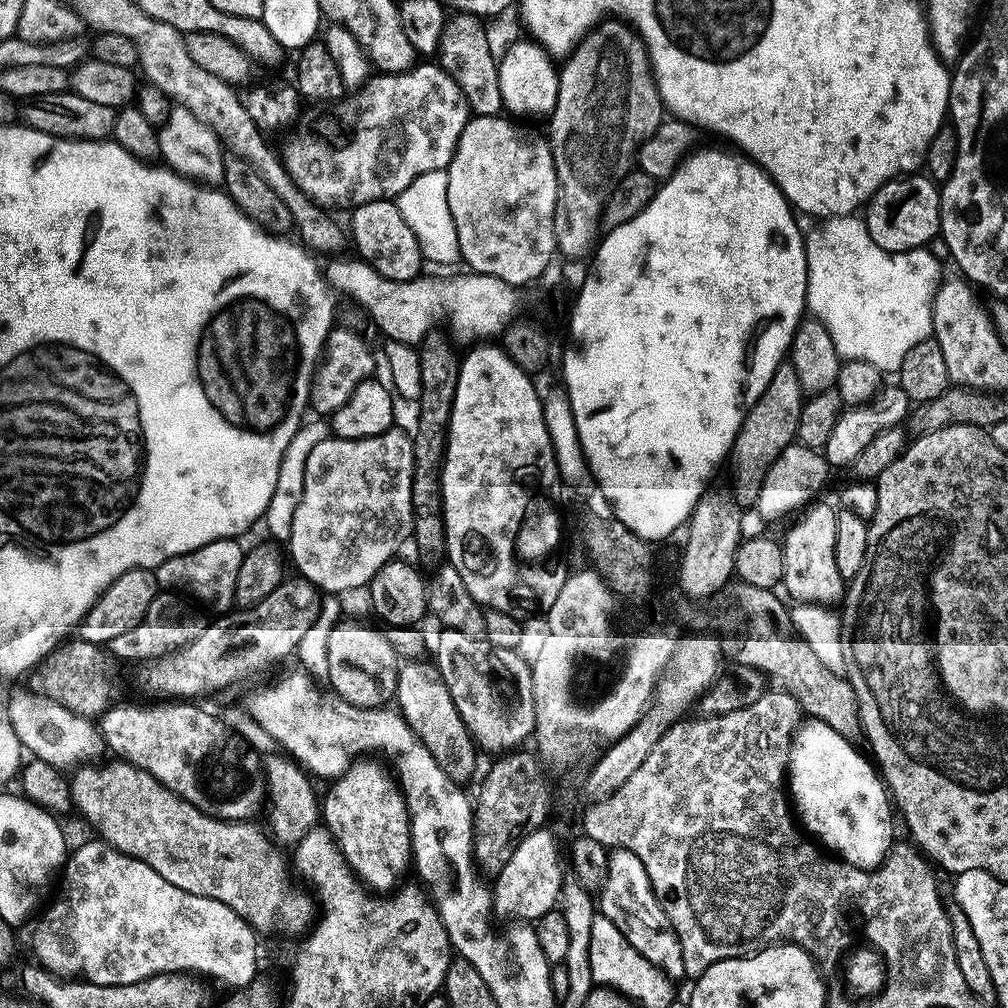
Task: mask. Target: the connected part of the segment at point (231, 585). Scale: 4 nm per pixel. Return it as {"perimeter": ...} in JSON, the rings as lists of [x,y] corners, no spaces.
{"perimeter":[[[235,539],[215,540],[201,548],[190,550],[186,554],[178,554],[174,558],[170,558],[166,562],[162,562],[154,569],[156,573],[156,582],[161,589],[175,590],[177,593],[185,594],[189,592],[196,600],[201,600],[204,604],[209,604],[212,608],[224,608],[220,610],[228,610],[233,607],[234,597],[236,594],[236,579],[238,578],[238,566],[242,566],[242,558],[245,549],[239,548]]]}

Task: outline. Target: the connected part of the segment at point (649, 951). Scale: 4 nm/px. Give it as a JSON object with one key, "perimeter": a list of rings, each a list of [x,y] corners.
{"perimeter":[[[613,848],[608,852],[608,869],[598,891],[598,912],[599,915],[610,918],[610,922],[614,922],[618,930],[622,930],[626,942],[630,942],[630,946],[634,946],[638,954],[661,968],[673,981],[680,982],[684,976],[684,952],[672,929],[674,920],[663,913],[644,865],[628,849]]]}

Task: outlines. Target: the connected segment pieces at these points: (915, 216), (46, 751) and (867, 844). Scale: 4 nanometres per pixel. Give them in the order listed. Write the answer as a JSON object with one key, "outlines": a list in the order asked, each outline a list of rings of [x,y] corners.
{"outlines":[[[[905,174],[897,179],[888,180],[872,195],[866,205],[866,223],[870,238],[887,252],[909,252],[915,248],[931,245],[932,239],[940,236],[940,188],[937,181],[924,174]]],[[[24,694],[19,700],[24,704],[24,720],[16,720],[15,724],[20,724],[17,737],[27,751],[28,748],[32,751],[35,759],[50,762],[50,766],[61,770],[72,770],[77,766],[91,765],[106,752],[104,736],[89,717],[75,716],[69,708],[62,707],[59,700],[43,694]]],[[[812,724],[812,728],[798,730],[798,735],[800,740],[796,740],[794,749],[796,760],[786,772],[796,775],[796,788],[790,796],[799,823],[825,849],[833,848],[828,850],[839,859],[847,860],[856,868],[879,868],[894,847],[892,824],[888,821],[892,816],[888,805],[890,792],[881,773],[872,769],[873,761],[867,755],[856,752],[855,743],[844,744],[835,730],[828,732],[820,724]]]]}

